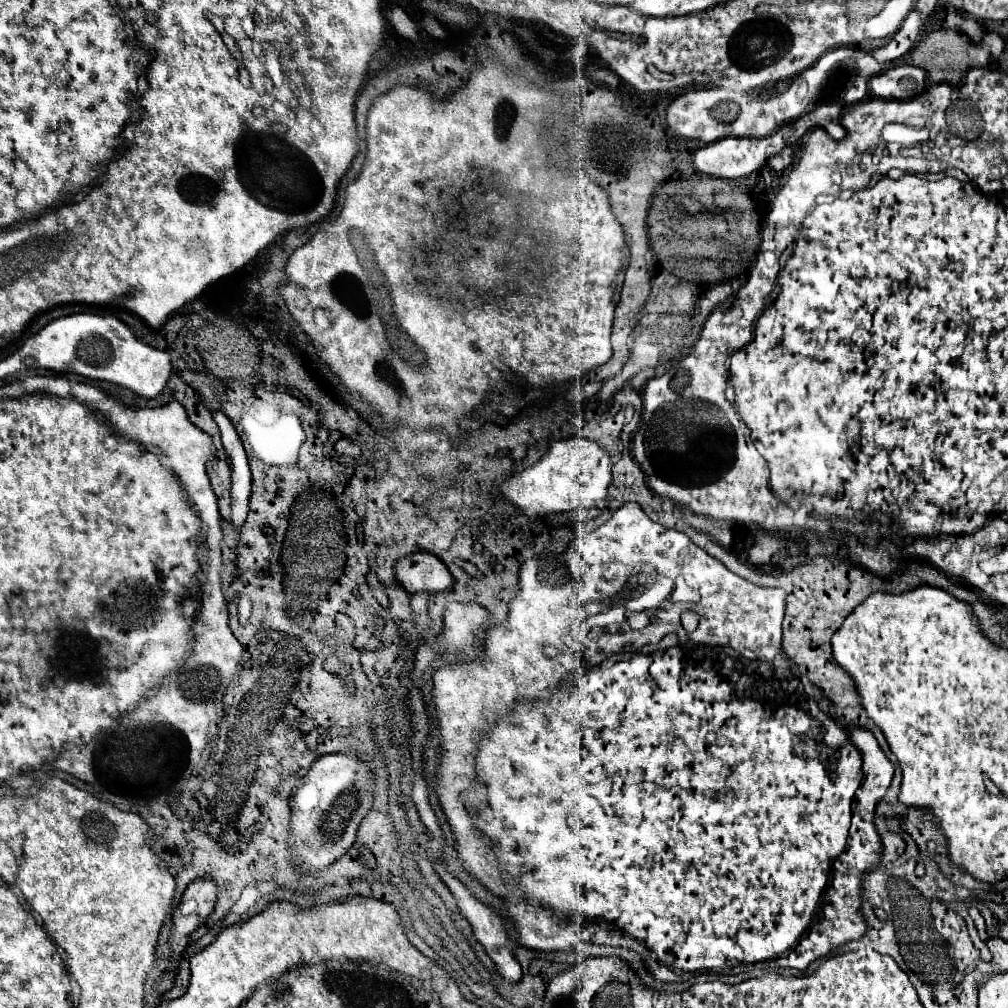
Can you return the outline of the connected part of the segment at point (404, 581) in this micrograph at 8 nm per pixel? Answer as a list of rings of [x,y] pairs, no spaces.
[[[416,552],[394,564],[394,576],[408,592],[442,592],[452,586],[452,574],[434,554]]]

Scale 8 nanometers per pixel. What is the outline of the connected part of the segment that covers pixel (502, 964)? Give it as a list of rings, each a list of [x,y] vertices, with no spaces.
[[[488,954],[492,958],[492,962],[496,964],[496,970],[498,974],[510,982],[510,984],[516,984],[520,982],[522,978],[522,970],[520,970],[520,964],[516,962],[516,958],[512,954]]]

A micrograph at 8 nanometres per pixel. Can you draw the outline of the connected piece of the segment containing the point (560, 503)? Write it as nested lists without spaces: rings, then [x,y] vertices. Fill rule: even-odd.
[[[574,436],[574,438],[568,438],[568,440],[552,442],[548,452],[536,464],[532,464],[526,470],[514,474],[510,480],[506,480],[502,484],[502,494],[508,502],[512,502],[528,518],[572,512],[572,510],[578,510],[578,508],[598,508],[602,504],[602,500],[606,498],[606,488],[612,480],[610,470],[612,470],[612,458],[608,456],[608,452],[604,452],[592,440],[586,440],[582,436]]]

